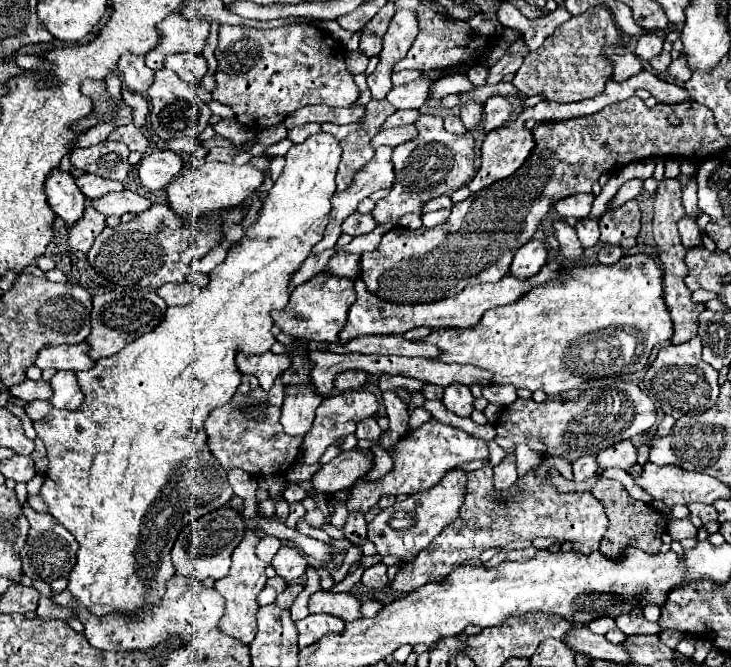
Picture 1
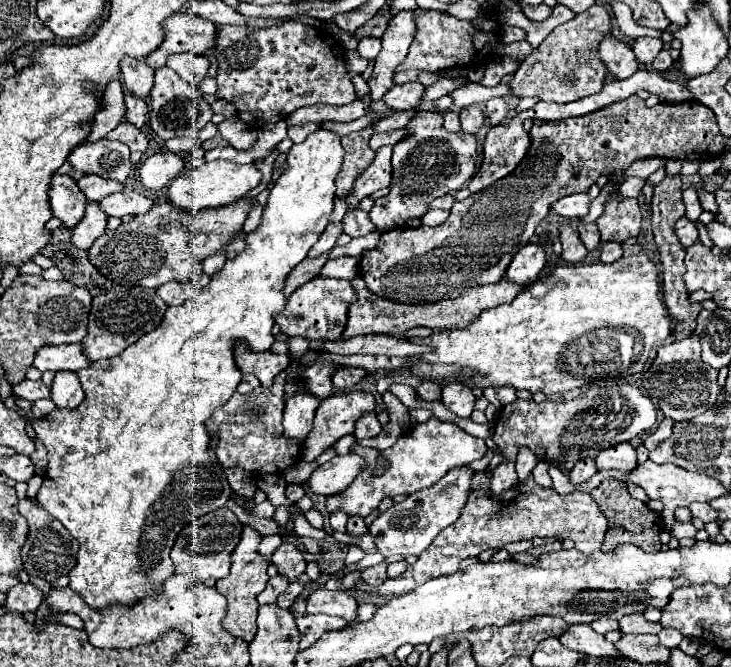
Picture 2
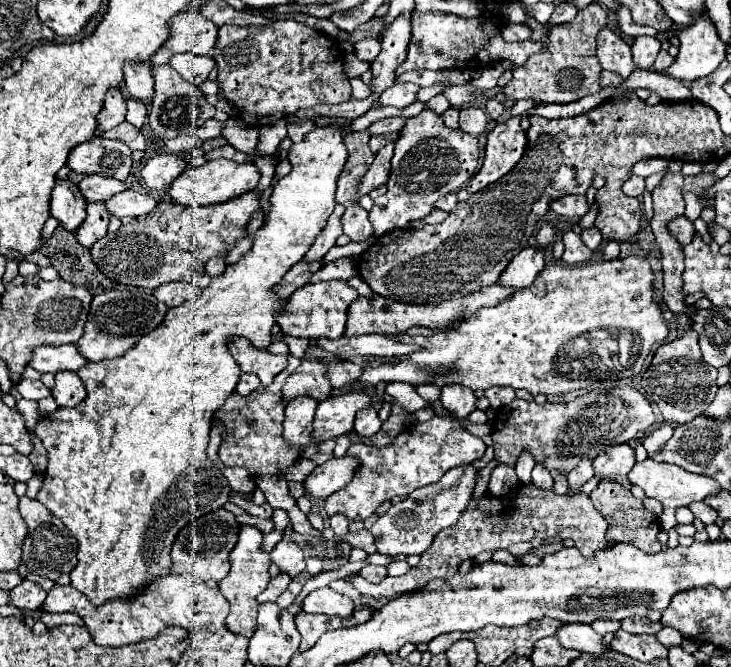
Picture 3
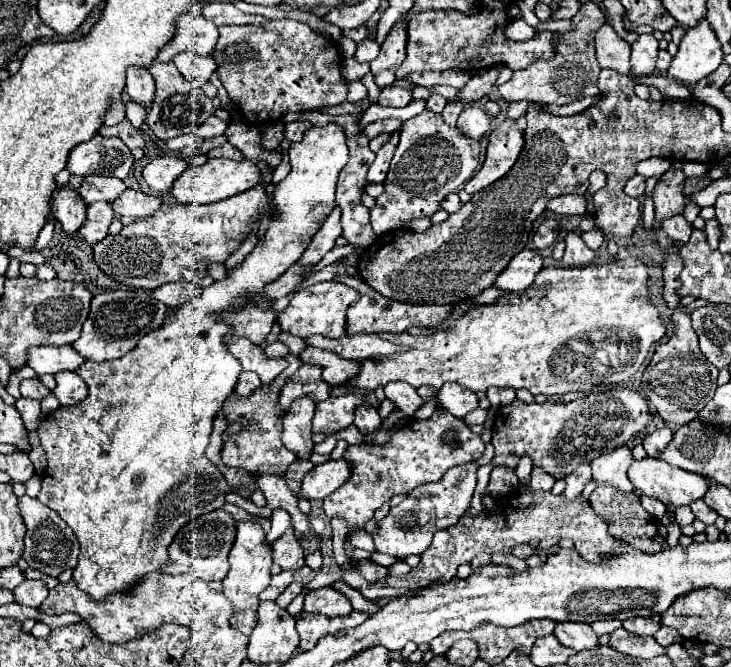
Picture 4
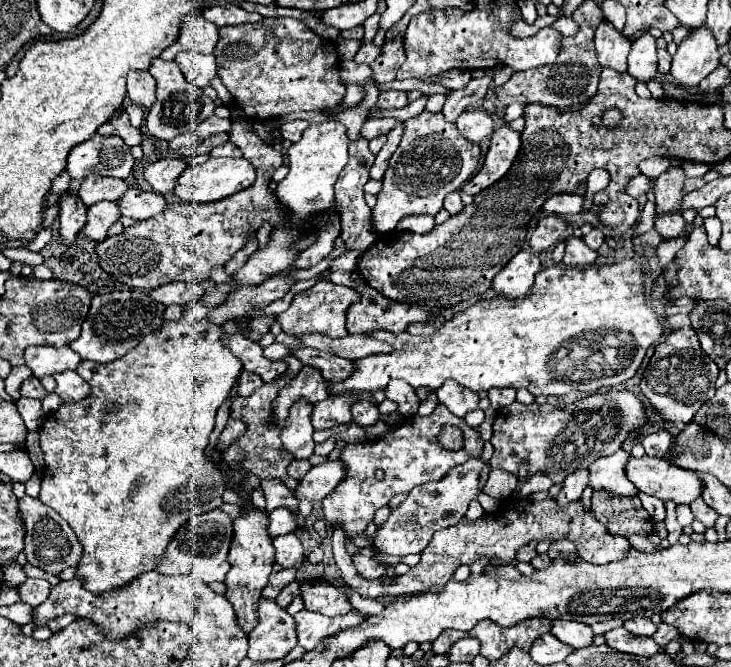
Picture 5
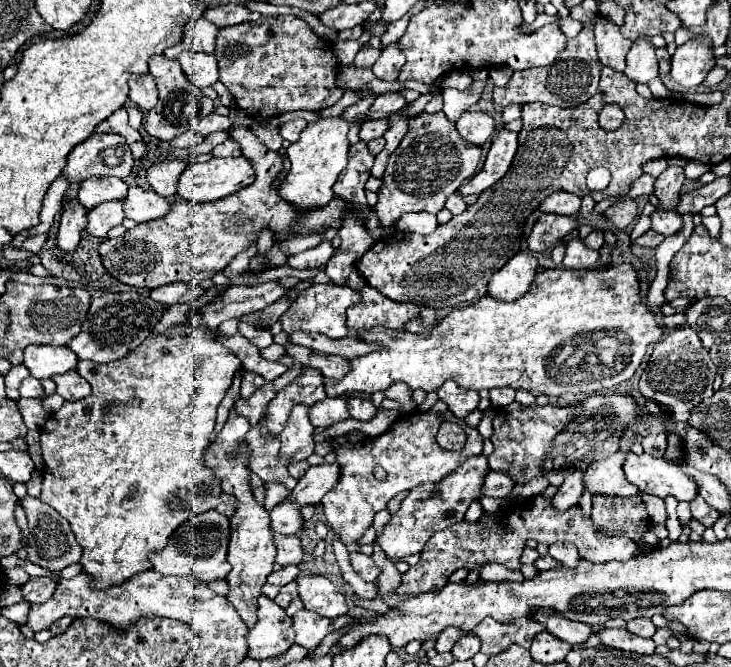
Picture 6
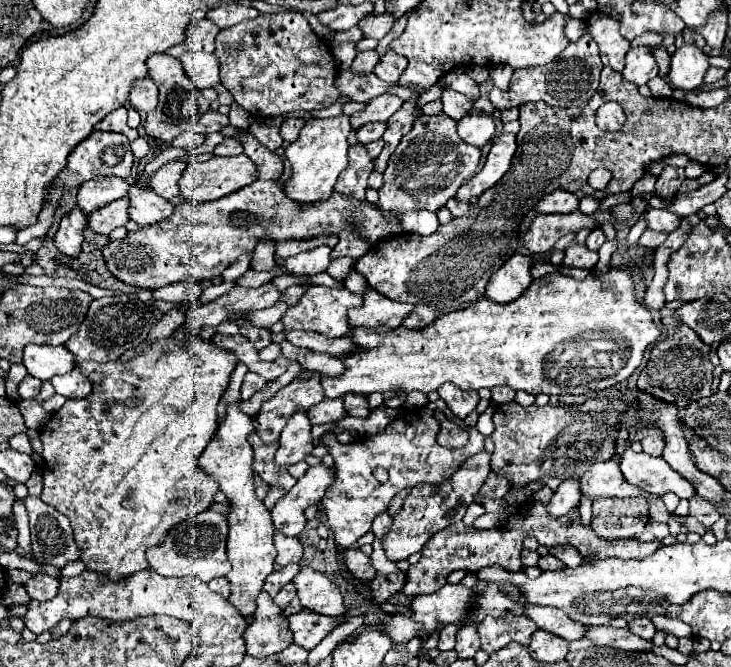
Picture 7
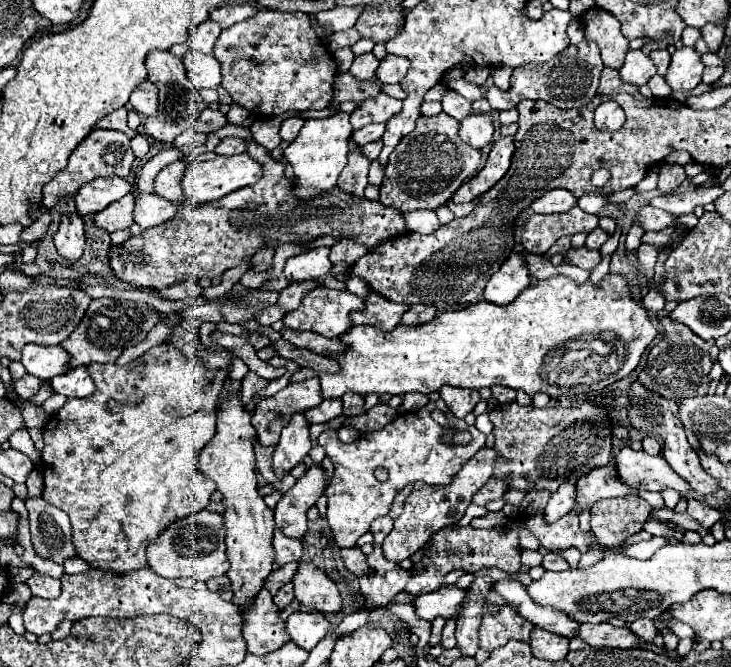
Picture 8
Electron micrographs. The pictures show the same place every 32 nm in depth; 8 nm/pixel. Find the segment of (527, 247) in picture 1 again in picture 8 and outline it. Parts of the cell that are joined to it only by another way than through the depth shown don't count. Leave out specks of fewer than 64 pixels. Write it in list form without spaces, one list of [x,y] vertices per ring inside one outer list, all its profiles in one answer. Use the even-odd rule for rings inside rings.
[[[512,254],[500,270],[488,280],[484,288],[484,298],[492,304],[510,304],[530,282],[530,274],[522,256]]]

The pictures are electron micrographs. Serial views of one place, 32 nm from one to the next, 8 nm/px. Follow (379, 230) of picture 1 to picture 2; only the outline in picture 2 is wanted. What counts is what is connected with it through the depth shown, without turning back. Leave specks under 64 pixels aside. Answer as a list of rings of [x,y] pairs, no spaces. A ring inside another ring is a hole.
[[[376,231],[368,236],[352,239],[349,244],[344,246],[335,246],[329,251],[328,259],[335,259],[341,256],[361,256],[364,251],[372,250],[378,245],[380,234]]]

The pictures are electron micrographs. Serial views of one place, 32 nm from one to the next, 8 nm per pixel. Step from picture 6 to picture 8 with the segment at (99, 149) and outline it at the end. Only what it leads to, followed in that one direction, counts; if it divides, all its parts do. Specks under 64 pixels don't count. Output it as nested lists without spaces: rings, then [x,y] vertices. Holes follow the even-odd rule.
[[[94,128],[88,138],[82,140],[82,144],[72,152],[68,166],[60,170],[54,180],[44,184],[42,188],[42,204],[46,208],[54,208],[62,198],[76,194],[84,184],[90,180],[96,180],[100,176],[120,176],[126,178],[130,174],[130,166],[134,162],[134,152],[130,148],[130,138],[124,132],[118,130],[98,130]]]

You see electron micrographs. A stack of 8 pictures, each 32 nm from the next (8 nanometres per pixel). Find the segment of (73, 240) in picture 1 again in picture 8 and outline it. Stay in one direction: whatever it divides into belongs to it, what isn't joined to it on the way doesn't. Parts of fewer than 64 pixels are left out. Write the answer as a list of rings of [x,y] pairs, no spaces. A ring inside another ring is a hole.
[[[130,192],[124,198],[120,198],[116,204],[110,204],[108,208],[104,208],[104,212],[94,214],[94,222],[106,232],[126,230],[134,224],[134,216],[132,216],[134,206],[136,206],[136,194]]]

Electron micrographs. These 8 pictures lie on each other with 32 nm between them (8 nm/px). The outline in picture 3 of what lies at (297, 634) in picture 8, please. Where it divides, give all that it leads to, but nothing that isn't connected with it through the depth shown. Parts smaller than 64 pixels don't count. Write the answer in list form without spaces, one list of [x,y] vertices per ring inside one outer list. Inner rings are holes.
[[[360,608],[354,610],[352,618],[336,618],[336,616],[324,616],[324,614],[306,614],[300,612],[296,616],[296,628],[302,634],[302,642],[300,642],[300,650],[308,650],[316,644],[316,640],[324,634],[324,632],[332,632],[338,628],[348,628],[354,624],[360,624],[364,620],[368,620],[372,616],[370,608]]]

